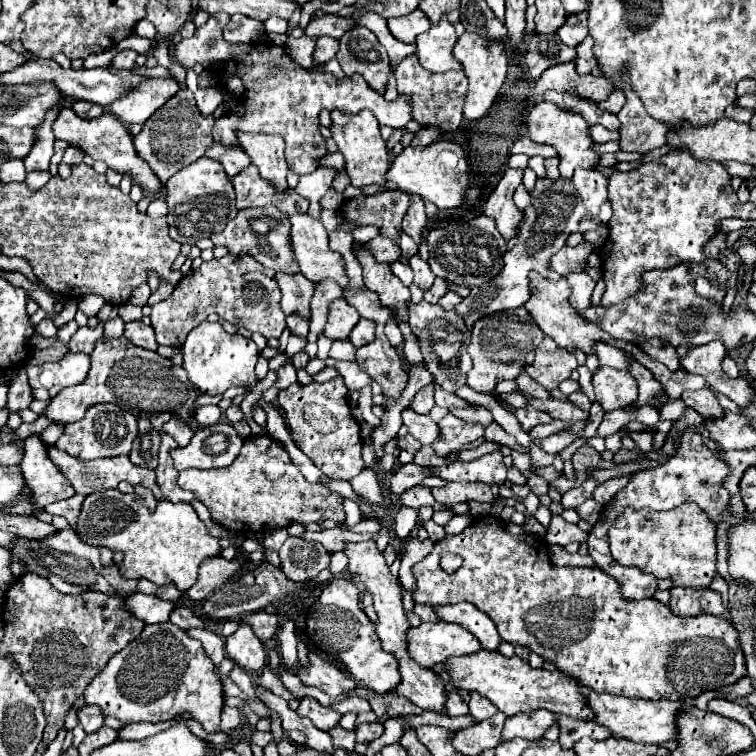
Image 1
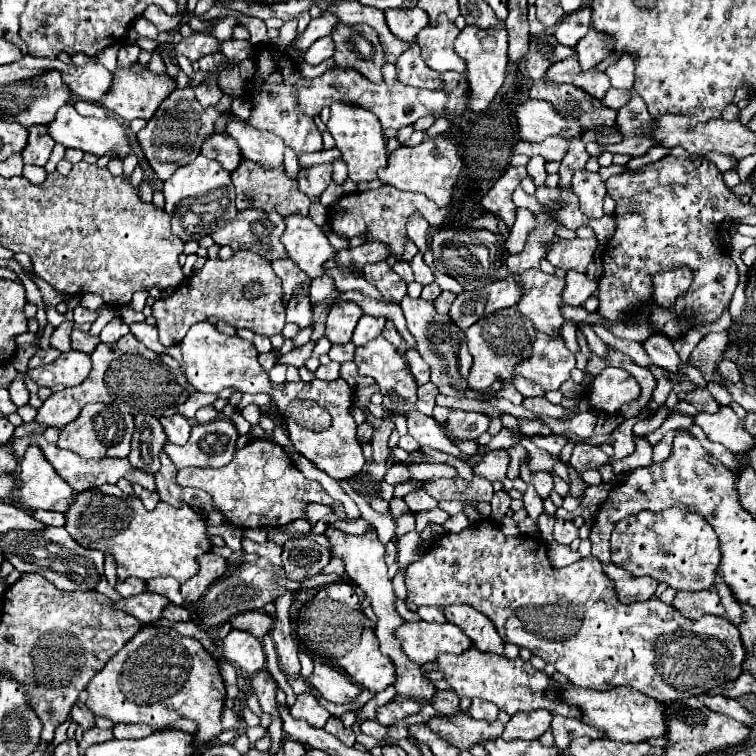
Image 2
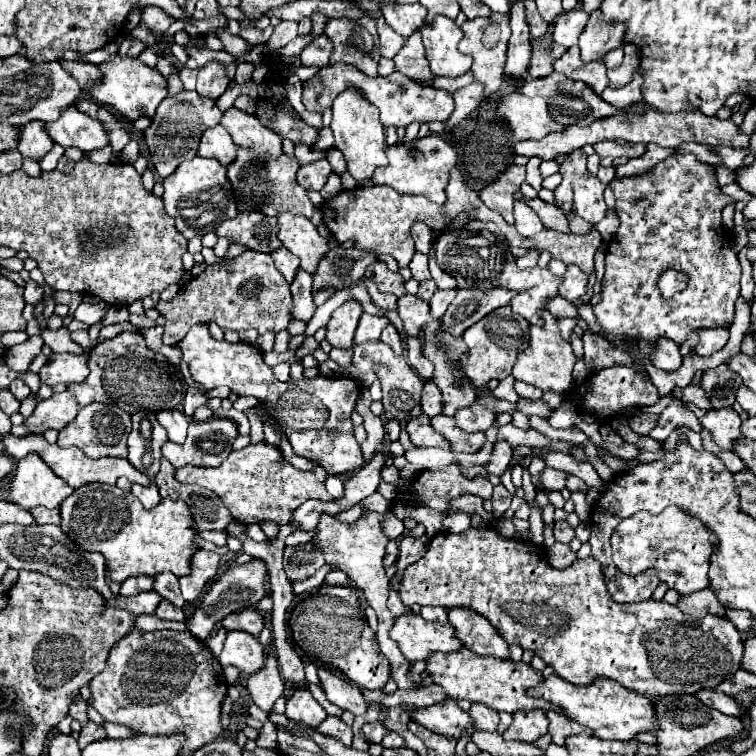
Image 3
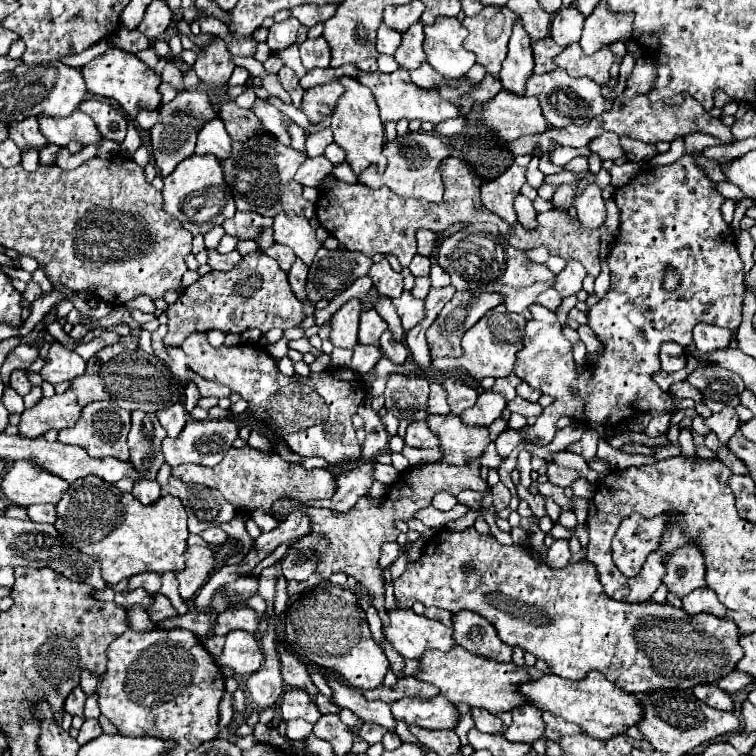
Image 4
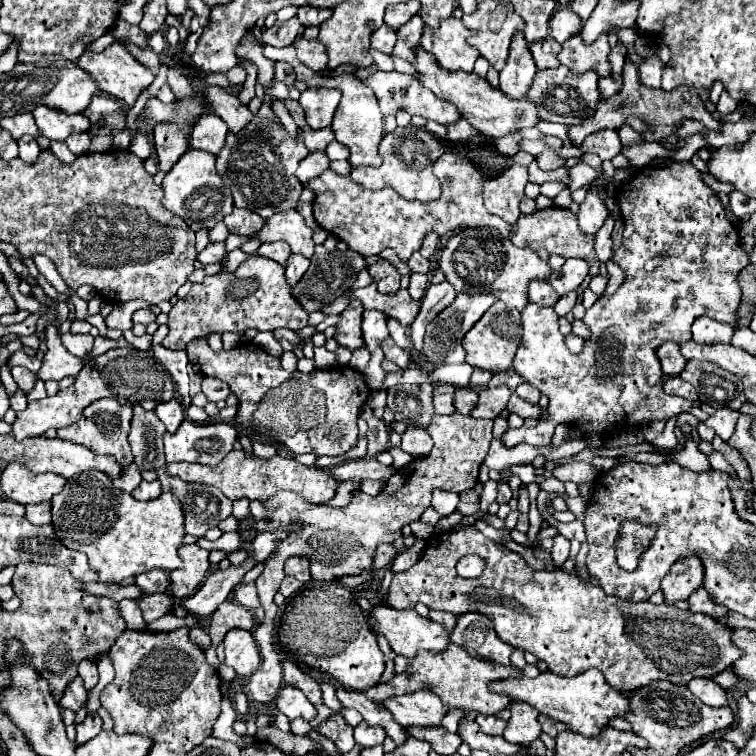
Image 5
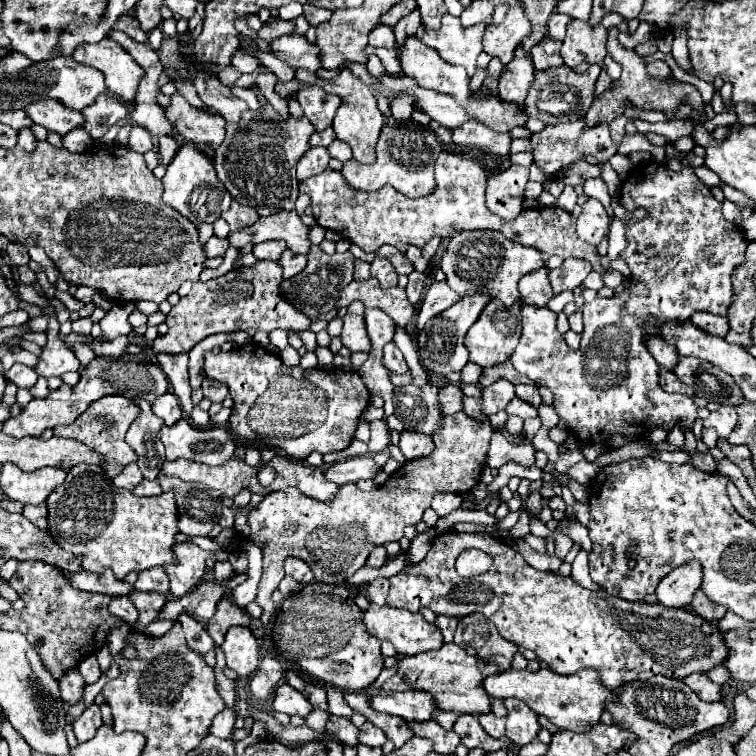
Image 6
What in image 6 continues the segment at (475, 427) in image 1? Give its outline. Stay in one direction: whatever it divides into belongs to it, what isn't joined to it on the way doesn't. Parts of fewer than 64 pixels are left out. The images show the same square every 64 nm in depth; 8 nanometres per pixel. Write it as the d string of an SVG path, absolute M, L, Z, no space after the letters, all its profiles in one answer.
M496 380L494 384L486 386L482 394L482 410L486 416L490 416L504 410L506 404L514 398L514 384L508 384L508 380Z

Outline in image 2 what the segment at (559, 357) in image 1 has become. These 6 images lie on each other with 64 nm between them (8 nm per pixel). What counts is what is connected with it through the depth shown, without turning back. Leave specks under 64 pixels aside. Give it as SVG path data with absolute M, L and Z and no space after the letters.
M536 332L532 354L516 366L516 374L540 384L544 390L558 390L570 378L574 366L576 358L562 338Z

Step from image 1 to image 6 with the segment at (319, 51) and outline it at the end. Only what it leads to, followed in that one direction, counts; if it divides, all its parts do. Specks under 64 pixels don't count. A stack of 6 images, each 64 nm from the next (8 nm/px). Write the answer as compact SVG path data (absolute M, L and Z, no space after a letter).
M298 34L280 36L280 38L274 38L272 42L268 42L268 46L272 48L272 52L278 60L288 62L294 70L302 68L302 70L316 72L320 68L318 46L308 44L308 40L304 36L298 36Z

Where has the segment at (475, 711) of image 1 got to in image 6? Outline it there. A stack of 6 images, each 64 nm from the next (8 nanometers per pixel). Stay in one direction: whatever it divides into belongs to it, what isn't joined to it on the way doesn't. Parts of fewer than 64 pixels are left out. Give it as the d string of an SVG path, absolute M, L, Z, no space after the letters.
M488 712L488 714L482 714L482 716L478 718L478 722L482 724L482 728L484 728L490 736L494 736L494 738L502 738L502 736L504 736L506 718L496 718L492 712Z

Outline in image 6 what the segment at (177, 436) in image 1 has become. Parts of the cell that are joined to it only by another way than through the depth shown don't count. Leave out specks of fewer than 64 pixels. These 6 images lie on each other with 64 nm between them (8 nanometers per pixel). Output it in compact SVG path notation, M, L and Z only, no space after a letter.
M166 392L164 396L158 396L152 404L152 410L158 418L164 420L166 426L172 426L176 420L182 418L182 408L178 404L178 398L170 392Z

